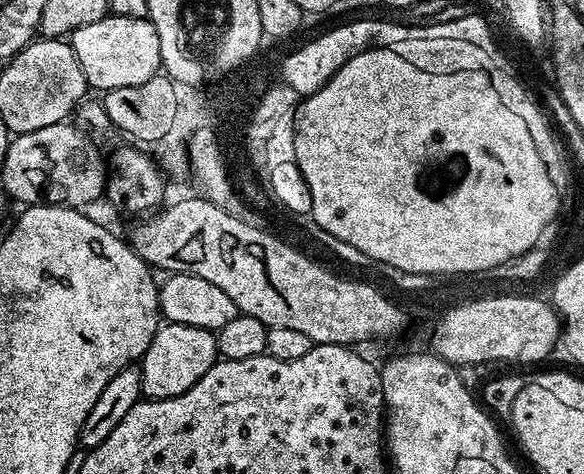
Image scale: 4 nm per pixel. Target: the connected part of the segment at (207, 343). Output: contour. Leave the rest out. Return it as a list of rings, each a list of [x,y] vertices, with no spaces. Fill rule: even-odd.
[[[162,323],[151,346],[147,346],[145,355],[139,361],[141,391],[151,400],[175,398],[191,390],[191,386],[195,386],[195,382],[199,382],[199,378],[203,378],[203,374],[207,374],[218,359],[217,338],[210,329]]]

